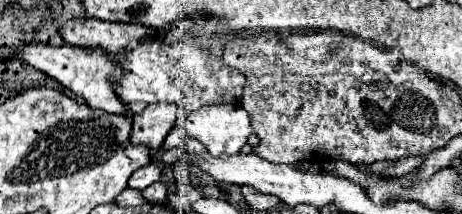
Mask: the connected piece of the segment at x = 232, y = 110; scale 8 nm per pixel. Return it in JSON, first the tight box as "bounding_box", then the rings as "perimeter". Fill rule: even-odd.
{"bounding_box":[188,104,252,156],"perimeter":[[[212,104],[190,112],[188,136],[200,140],[212,156],[238,154],[252,134],[250,116],[240,104]]]}

